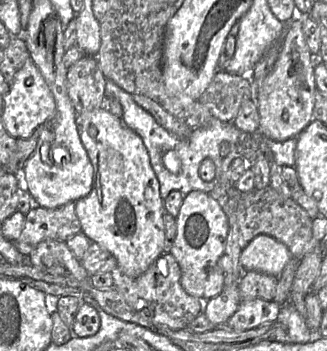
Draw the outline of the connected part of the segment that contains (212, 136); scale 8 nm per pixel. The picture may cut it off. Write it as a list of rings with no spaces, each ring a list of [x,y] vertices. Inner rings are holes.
[[[108,80],[109,97],[115,97],[119,100],[123,115],[124,124],[135,131],[143,140],[143,143],[149,153],[151,166],[158,178],[160,184],[160,195],[165,199],[173,190],[178,190],[184,195],[191,191],[202,191],[210,193],[221,175],[223,158],[220,154],[220,146],[226,139],[233,138],[237,144],[239,130],[232,125],[231,129],[224,129],[220,133],[213,123],[209,128],[192,131],[190,137],[186,140],[179,139],[162,127],[155,118],[133,99],[133,95],[124,91],[111,80]],[[205,159],[211,159],[216,167],[216,176],[212,181],[204,181],[199,175],[199,167]]]

